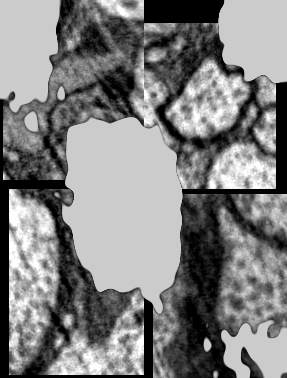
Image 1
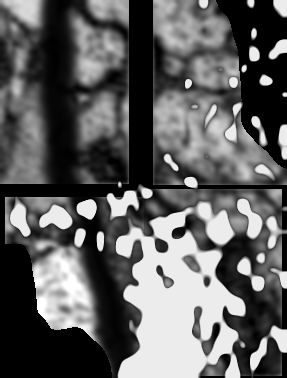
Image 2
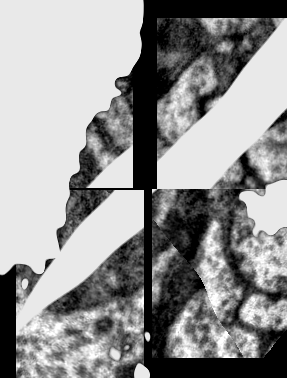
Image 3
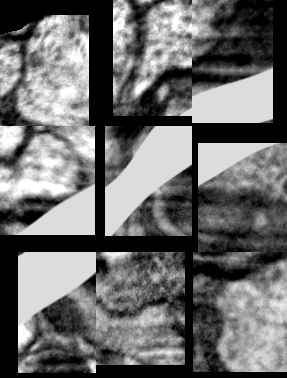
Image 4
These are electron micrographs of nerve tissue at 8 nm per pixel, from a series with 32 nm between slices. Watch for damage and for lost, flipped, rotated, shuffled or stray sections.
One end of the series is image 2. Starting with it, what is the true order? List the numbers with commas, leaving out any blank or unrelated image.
2, 4, 3, 1

